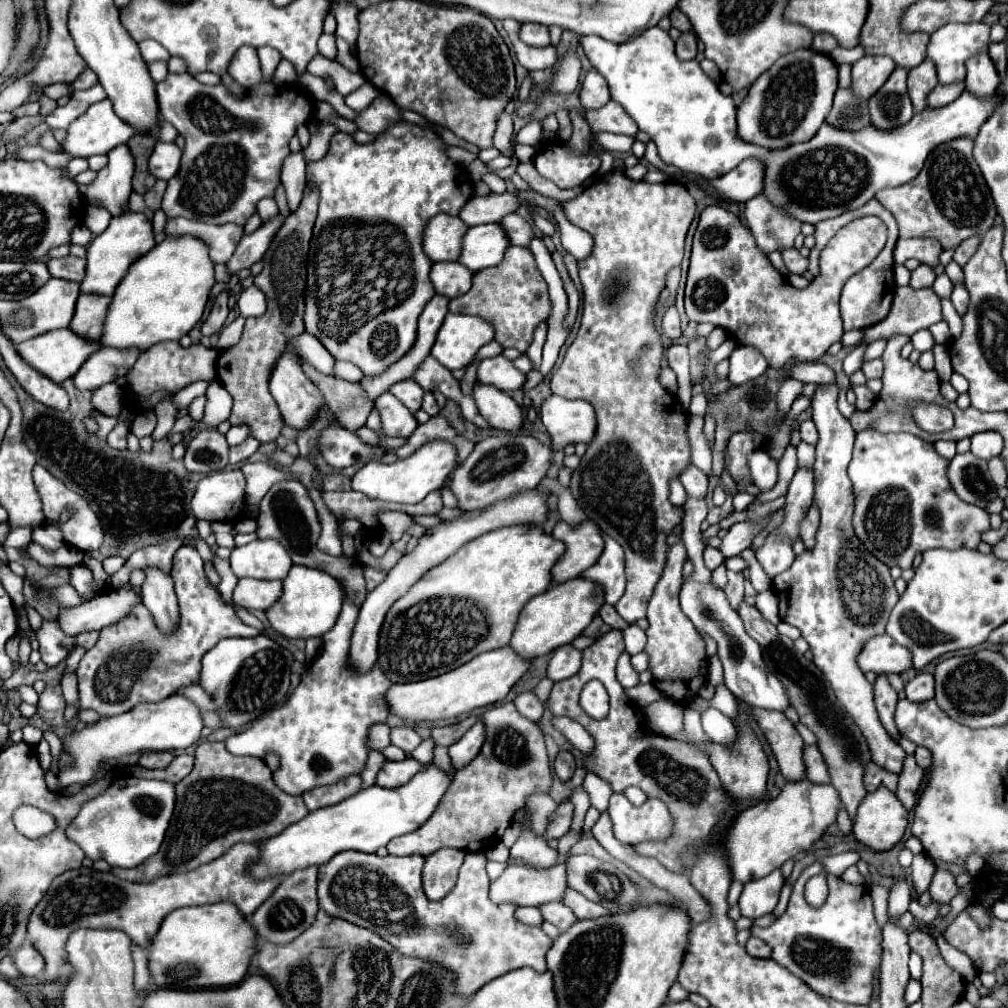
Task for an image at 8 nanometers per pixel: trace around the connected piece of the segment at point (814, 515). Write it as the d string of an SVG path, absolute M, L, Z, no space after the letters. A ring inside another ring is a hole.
M813 503L813 505L807 509L807 513L803 515L801 525L799 525L799 535L801 535L801 539L803 539L803 543L805 543L807 549L811 549L813 543L815 543L817 527L819 527L819 511L817 511L817 505Z

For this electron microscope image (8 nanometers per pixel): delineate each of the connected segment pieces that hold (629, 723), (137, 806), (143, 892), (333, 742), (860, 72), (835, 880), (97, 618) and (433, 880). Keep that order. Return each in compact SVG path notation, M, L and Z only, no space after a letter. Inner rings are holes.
M609 631L607 635L597 639L591 647L583 651L583 665L579 673L553 685L547 705L553 715L563 715L581 723L587 729L587 733L595 739L593 751L589 755L583 755L583 765L587 771L609 781L613 791L617 793L631 785L637 785L647 793L647 797L661 799L669 807L675 821L673 835L661 843L639 843L637 853L659 859L669 871L687 873L687 869L683 869L679 861L681 851L705 839L711 833L711 829L719 823L719 819L729 811L729 807L735 805L735 801L729 797L727 791L723 791L721 779L717 777L715 769L711 767L703 751L669 737L647 735L641 707L627 697L625 689L615 677L617 659L621 657L621 653L625 653L621 631ZM591 679L599 679L611 697L609 715L601 721L591 719L579 707L581 687Z
M121 775L99 797L81 807L79 815L67 827L69 839L73 839L83 853L97 861L105 859L111 867L137 867L159 851L159 845L169 827L169 819L175 807L175 785L167 781L137 779Z
M237 843L231 851L227 851L213 863L201 865L189 873L165 875L151 883L129 883L115 877L113 873L103 873L87 867L61 873L57 879L53 879L51 887L33 909L33 915L27 923L27 939L31 943L41 943L41 955L45 959L45 975L41 977L41 981L59 981L61 973L69 967L65 951L67 937L81 927L125 931L135 945L147 949L153 941L153 935L159 931L165 915L181 907L231 901L245 917L253 915L253 911L279 885L277 879L255 881L247 875L245 867L257 859L257 853L259 843Z
M345 591L343 599L343 609L339 613L339 619L335 627L323 635L323 653L307 667L307 671L301 677L299 687L285 699L285 703L273 707L267 715L261 719L255 719L251 727L231 735L225 739L225 747L233 755L243 755L249 753L253 757L265 759L267 753L275 753L279 757L279 769L273 773L273 781L277 787L281 787L289 795L303 795L305 791L313 787L323 787L323 785L333 785L343 781L349 775L359 775L367 763L369 757L369 729L375 723L385 723L387 721L387 707L383 705L383 695L389 689L391 681L385 677L379 665L375 665L369 673L365 675L353 675L349 673L349 663L347 663L347 653L349 653L349 639L351 631L355 627L359 615L359 607L349 599Z
M861 57L853 63L851 69L851 85L849 89L859 99L869 101L877 89L887 81L897 65L889 57Z
M821 863L803 869L793 883L793 893L787 911L767 929L753 927L753 937L771 945L771 957L803 979L819 995L831 997L841 1003L869 1005L873 993L873 979L881 967L881 927L873 915L873 901L863 885L845 883L837 875L827 875L829 897L823 907L815 909L805 903L803 887L809 877L823 873Z
M127 585L109 595L101 593L79 607L61 607L57 623L61 631L65 631L65 635L99 631L101 627L117 623L139 601L141 601L141 591L133 585Z
M445 847L425 857L423 867L423 891L429 899L443 899L457 881L457 871L463 865L465 853L459 849Z

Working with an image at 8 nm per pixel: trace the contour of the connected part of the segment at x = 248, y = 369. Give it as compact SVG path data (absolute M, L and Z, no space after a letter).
M309 181L299 209L285 219L285 223L273 237L271 247L263 257L265 263L263 271L255 275L255 285L267 297L267 313L263 317L247 318L241 341L229 349L223 349L217 357L217 377L233 397L233 409L229 417L231 425L247 425L249 433L261 443L273 441L283 427L283 419L277 401L269 393L267 379L271 375L277 357L283 351L289 351L287 339L305 331L303 327L303 309L305 309L303 291L305 291L305 277L307 277L305 259L309 251L311 231L317 217L319 199L319 187L313 181Z

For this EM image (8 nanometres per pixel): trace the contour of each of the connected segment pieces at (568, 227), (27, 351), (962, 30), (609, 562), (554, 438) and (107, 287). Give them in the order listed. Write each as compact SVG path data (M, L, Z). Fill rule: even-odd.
M519 191L519 195L521 195L525 201L531 201L531 199L533 199L539 207L551 211L553 221L555 221L555 223L559 225L559 229L561 229L561 243L563 243L565 251L569 251L577 261L587 259L587 257L591 255L591 247L593 247L591 237L589 237L585 231L581 231L579 227L571 225L571 223L565 219L565 215L563 215L563 211L561 211L561 207L559 207L557 201L553 201L553 199L549 199L549 197L543 197L543 195L539 195L539 193L533 193L533 191Z
M57 329L57 331L49 331L49 333L43 333L39 337L19 343L17 353L25 363L29 363L29 367L37 369L41 375L49 377L53 383L63 383L65 379L73 377L75 371L87 361L87 357L99 347L101 347L99 343L91 343L87 339L81 339L79 335L75 335L69 329Z
M949 23L939 27L929 41L927 57L937 65L941 85L965 79L965 59L987 51L989 25L987 23Z
M603 535L603 541L605 541L605 549L601 557L581 577L597 583L605 595L605 603L615 605L625 591L625 573L623 573L625 555L623 555L623 547L609 535Z
M551 395L543 401L539 413L551 437L551 457L555 457L557 449L565 449L567 445L589 445L597 433L597 413L593 411L593 405L583 399Z
M129 211L129 215L125 213L121 217L113 217L109 227L101 235L97 235L87 247L87 269L85 279L79 283L79 293L113 295L117 283L121 281L121 275L127 273L129 265L153 247L155 247L153 229L143 213Z

